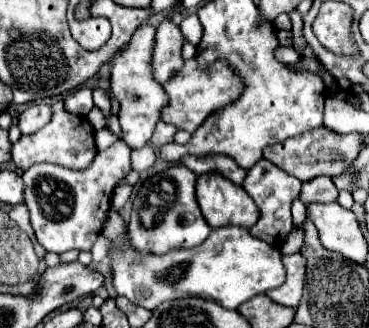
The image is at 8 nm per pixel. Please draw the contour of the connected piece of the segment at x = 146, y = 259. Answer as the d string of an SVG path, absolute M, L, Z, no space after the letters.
M117 211L107 213L101 235L111 241L109 257L117 295L125 295L131 303L149 311L163 301L181 297L205 297L225 309L237 309L251 297L275 289L285 281L279 249L259 241L257 237L251 237L249 229L245 227L227 225L213 229L203 245L197 245L195 249L173 249L165 255L139 253L131 249L127 225Z

